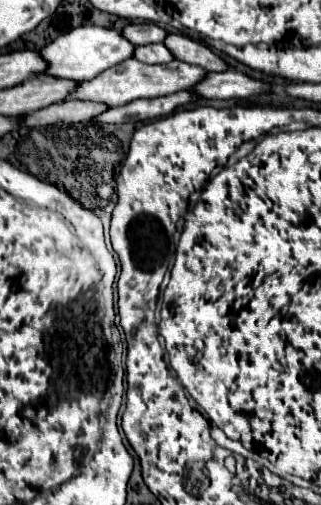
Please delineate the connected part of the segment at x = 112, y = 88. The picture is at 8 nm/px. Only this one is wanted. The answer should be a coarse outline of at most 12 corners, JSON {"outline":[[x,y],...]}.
{"outline":[[126,59],[70,99],[110,107],[192,89],[208,73]]}

